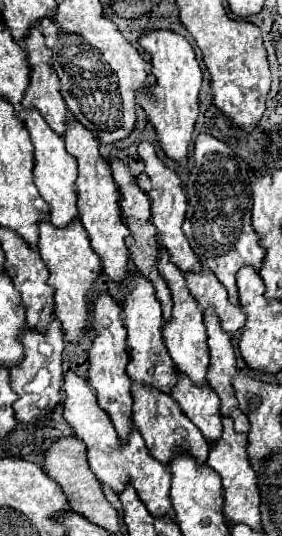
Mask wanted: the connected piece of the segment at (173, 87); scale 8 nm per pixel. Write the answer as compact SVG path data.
M140 29L138 43L152 57L150 63L152 75L156 77L156 85L148 87L146 93L138 93L136 103L146 111L148 119L154 123L164 153L182 163L186 161L192 129L198 119L198 91L202 83L200 65L196 61L190 41L172 29Z

